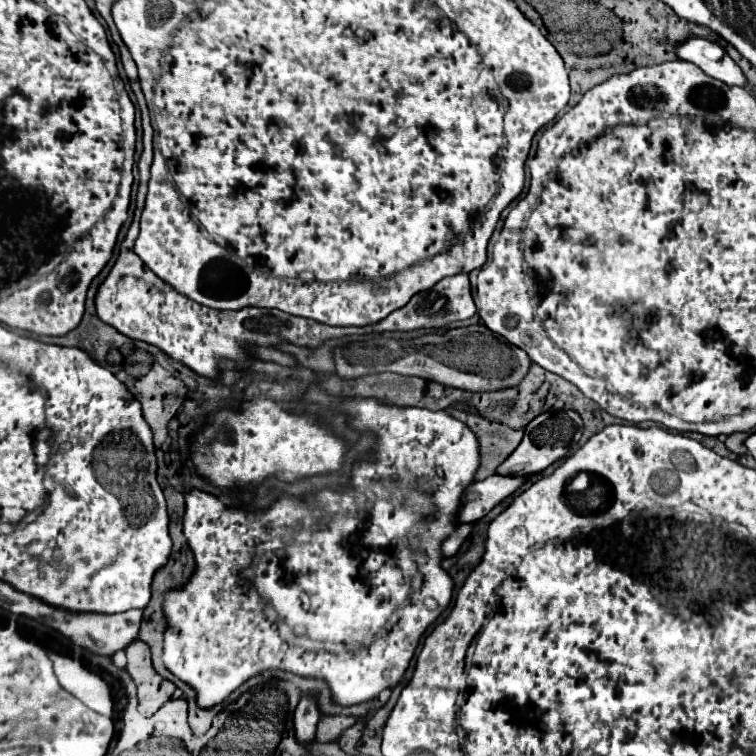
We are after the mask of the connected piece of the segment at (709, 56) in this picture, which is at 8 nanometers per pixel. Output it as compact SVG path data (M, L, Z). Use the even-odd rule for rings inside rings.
M692 37L686 43L680 43L676 47L676 53L680 55L680 59L702 67L702 71L706 71L714 79L720 79L730 87L740 85L748 89L748 83L746 83L748 79L744 77L742 69L728 57L726 49L720 43Z

